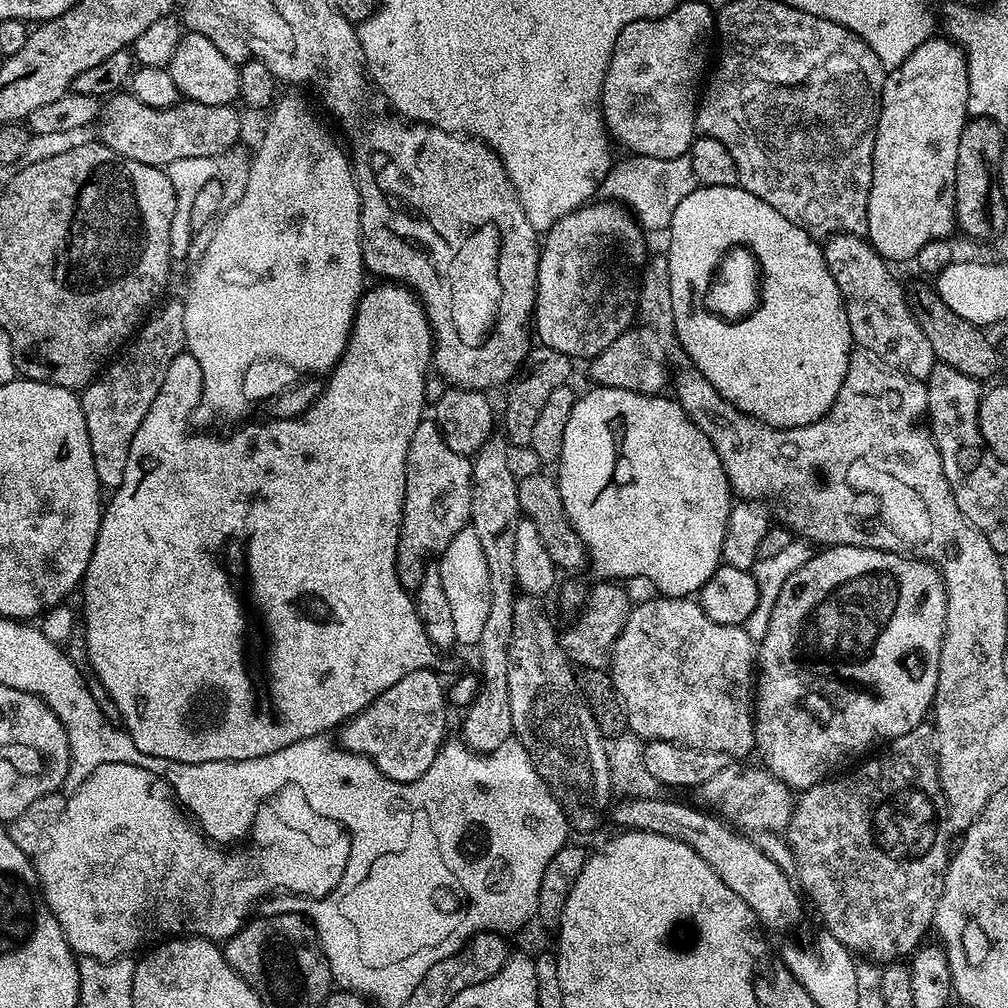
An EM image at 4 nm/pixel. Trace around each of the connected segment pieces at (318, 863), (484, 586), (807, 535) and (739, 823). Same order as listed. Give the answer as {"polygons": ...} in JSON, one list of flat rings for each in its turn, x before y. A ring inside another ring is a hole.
{"polygons":[[[114,762,98,766,78,790,70,793,66,810,48,827,34,863,44,901,58,918,73,953,80,958,119,960,161,938,201,936,227,942,253,915,252,907,273,894,321,900,338,886,351,841,348,831,313,808,300,788,285,786,260,805,252,819,250,839,243,846,233,847,227,856,223,847,205,839,170,795,163,779,137,764]],[[465,526,450,538,450,546,438,557,438,567,442,578,442,591,450,605,454,618,454,634,462,645,479,645,486,618,490,614,490,570,486,570,486,554,482,550,481,539,471,526]],[[863,350,853,351,852,357,848,360,846,378,842,382,842,390,838,390,838,398,834,406,822,418,818,418,812,424,798,426,797,428,775,428,769,424,763,424,758,418,748,416,742,410,738,410,710,382,706,382,704,375,697,368,685,366,685,368,675,369,674,388,676,393,674,399,682,406,682,410,710,438,710,446,718,454,722,462,722,470,726,470,728,485,733,493,741,500,754,500,757,502,769,502,773,500,777,504,774,516,777,521,783,522,791,529,797,537,803,538,816,546,831,546,834,544,853,544,859,548,877,548,883,552,896,552,899,556,910,556,917,560,944,560,940,552,952,552,952,548,944,548,944,544,952,544,952,536,948,536,948,528,960,528,960,536,964,536,964,521,966,517,962,510,958,510,958,502,954,502,954,494,950,490,950,482,946,482,946,474,942,470,942,458,938,454,938,446,932,441,929,429,919,424,919,420,925,419,928,411,928,385,923,380,909,380,902,372,897,372,881,363,875,356,869,356]],[[730,762,706,782,697,785,697,801,708,808,720,806,720,814,729,821,736,820,732,822,743,831,752,834,767,831,778,834,785,831,795,808,793,791,766,768,742,764]]]}

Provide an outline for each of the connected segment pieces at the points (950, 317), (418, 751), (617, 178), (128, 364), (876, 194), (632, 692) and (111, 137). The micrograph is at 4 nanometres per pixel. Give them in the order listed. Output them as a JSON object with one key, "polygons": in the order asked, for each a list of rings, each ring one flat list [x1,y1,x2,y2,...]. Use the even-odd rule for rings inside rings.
{"polygons":[[[931,283,909,287,906,295,914,318,918,326,922,326,922,334,926,334,939,363,954,366,954,370,962,370,962,374,973,376,981,382,998,372,998,348,995,343,988,341,984,333,987,331,981,325,966,322,966,318,958,318,958,314,954,314,954,310,940,300]],[[423,668,406,674,406,678,402,678,399,682,394,682,394,686,390,686,390,690,386,690,378,698,374,698,374,702,370,702,370,706,366,706,339,729,339,747,356,756,365,756,388,780,403,784,417,780,430,768,430,762,434,762,438,750,446,740,444,731,448,728,450,700,446,695,445,686,443,688,440,685,436,674,431,668]],[[633,155,628,159,632,160,624,160,621,164,620,161,613,163,600,184,599,195,604,198,623,198,634,209,641,229,649,233,650,231,663,233,671,225,674,210,678,210,678,202,682,202,686,194,690,194,698,187,694,166,690,166,687,156,650,158]],[[176,299,162,308,145,319,123,351,83,389,80,396,82,418,86,418,86,434,90,434,90,454,94,454,94,474,98,474,98,482,104,490,122,486,126,458,130,458,130,442,134,442,134,434,138,434,142,418,146,418,154,403,170,362,174,362,174,358,178,358,178,354,186,348,183,303]],[[933,38,922,42,902,66,891,69,885,75,884,89,880,92,880,117,876,127,876,137,874,138,874,154,872,155,872,185,870,186,870,198,868,199,868,234,867,241,876,249,879,256,885,261,908,260,915,261,918,250,926,246,926,242,943,240,951,237,951,232,956,228,956,163,958,162,958,138,962,134,964,125,968,123,968,67,964,50,951,38]],[[660,596,655,598,656,600,648,600,645,604,637,603,633,607,631,614,626,618,626,626,622,626,622,630,618,634,618,638,614,642,610,653,610,675,612,678,612,685,616,691,616,696,620,700,621,706,624,707,624,713,628,719,627,731,633,732,636,736,641,736,641,741,647,742,650,740,665,740,666,742,674,742,675,744,684,744,687,748,701,748,707,752,724,752,729,758,744,758,749,751,750,753,755,749,756,746,756,722,754,719,754,665,758,660,758,648,757,645,753,644,750,634,746,634,746,630,743,626,738,624,719,624,714,622,710,618,706,618,706,614,702,610,702,606,692,598,685,598,682,596]],[[117,94,103,105,98,140,119,156,154,167,182,158,223,156,237,147,239,141,236,139,240,136,240,116,236,110,232,106,202,106,191,102,181,102,172,108,155,108,145,106,131,94]]]}

